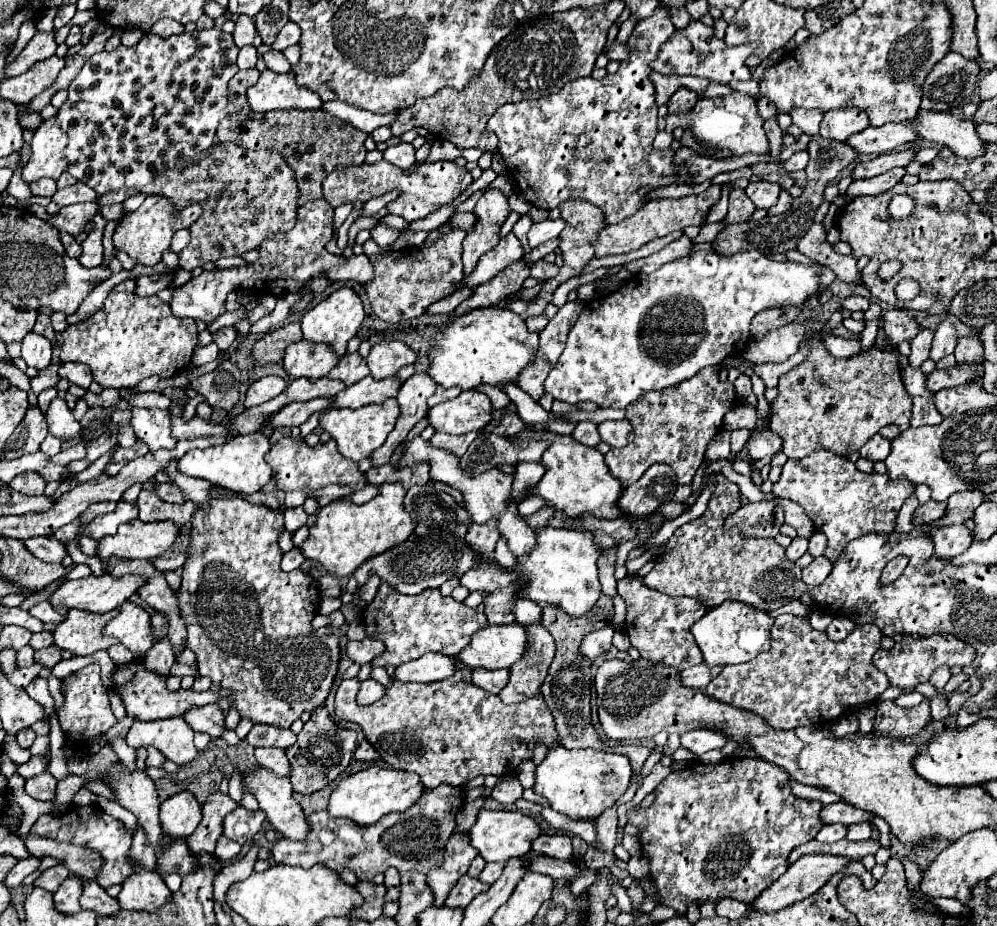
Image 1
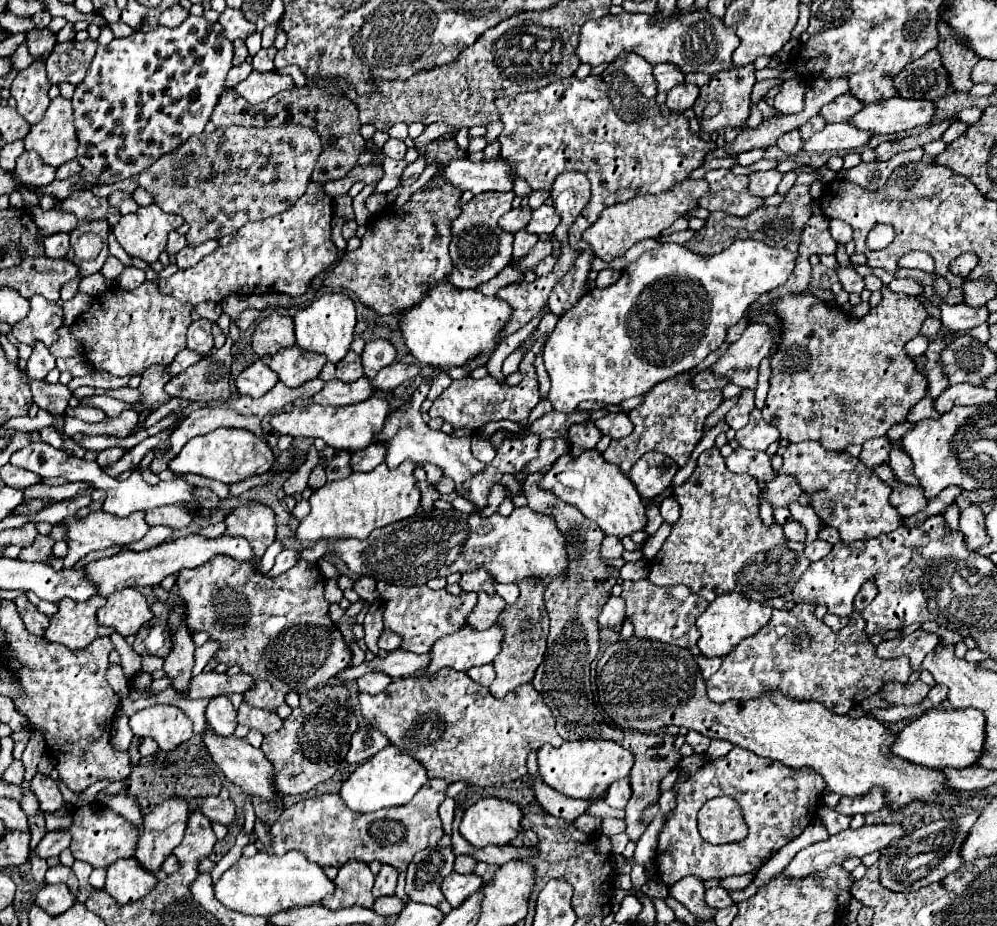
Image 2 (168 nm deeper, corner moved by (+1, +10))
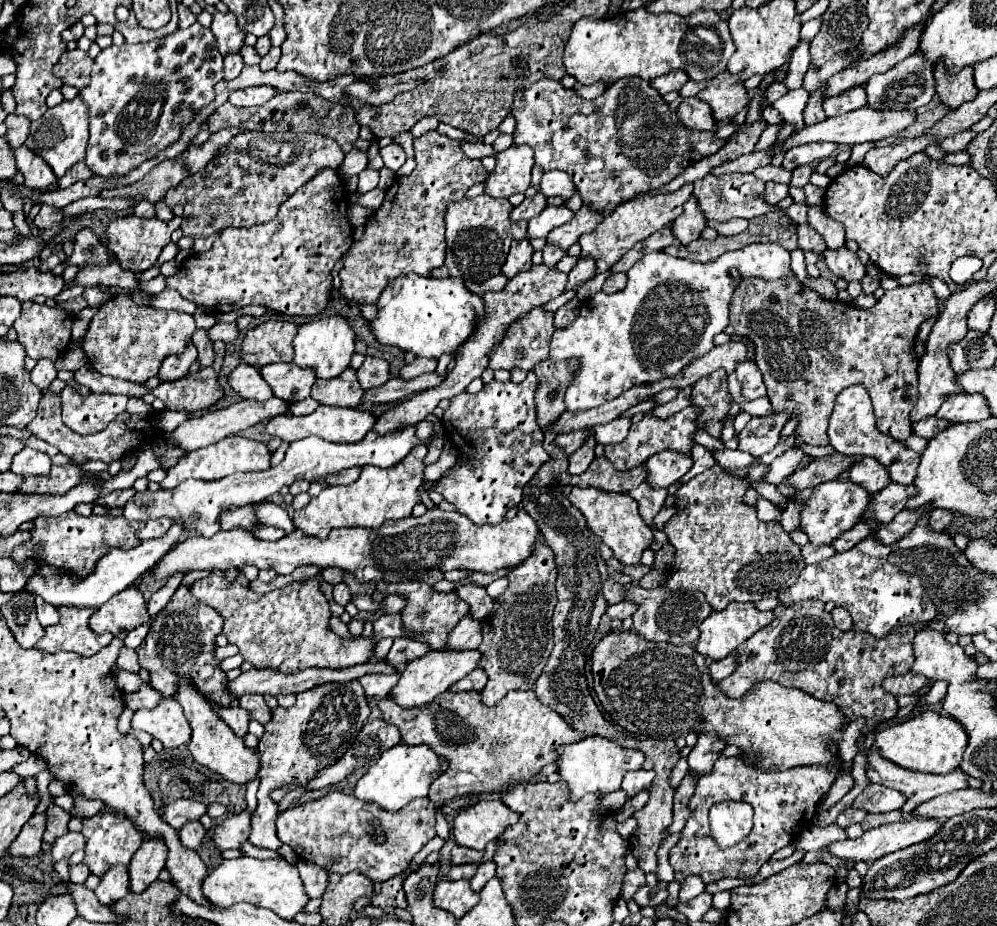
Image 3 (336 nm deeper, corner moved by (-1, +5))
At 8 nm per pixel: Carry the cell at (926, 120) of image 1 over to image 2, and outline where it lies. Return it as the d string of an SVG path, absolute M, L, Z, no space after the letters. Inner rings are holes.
M894 97L884 105L866 105L852 123L860 129L872 129L874 133L898 133L918 125L932 125L936 107L930 101Z

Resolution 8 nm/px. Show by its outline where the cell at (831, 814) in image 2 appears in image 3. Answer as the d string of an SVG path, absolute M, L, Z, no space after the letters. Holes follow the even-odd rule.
M848 806L848 808L838 816L836 824L838 824L840 828L848 828L850 824L862 822L862 818L864 818L864 816L866 816L866 812L864 812L864 810L858 810L858 808L854 808L854 806Z

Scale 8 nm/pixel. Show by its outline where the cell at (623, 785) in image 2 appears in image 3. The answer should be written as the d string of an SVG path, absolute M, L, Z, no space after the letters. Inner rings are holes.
M636 770L636 772L626 772L622 780L622 790L628 794L628 798L636 796L646 784L654 780L654 770Z

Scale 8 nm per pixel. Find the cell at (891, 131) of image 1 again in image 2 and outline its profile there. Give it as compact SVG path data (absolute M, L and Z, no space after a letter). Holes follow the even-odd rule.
M828 123L820 133L812 135L810 141L804 143L806 151L824 153L824 151L850 151L866 145L874 137L872 131L860 129L852 123Z

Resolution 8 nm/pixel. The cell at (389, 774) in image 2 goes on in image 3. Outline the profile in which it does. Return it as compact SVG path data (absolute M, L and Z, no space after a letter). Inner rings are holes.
M398 744L390 750L384 750L380 760L374 766L370 766L370 770L358 780L354 796L364 802L376 802L380 808L388 812L398 812L414 798L424 798L428 794L430 784L442 772L442 762L444 760L436 752L432 752L426 744L420 746Z

